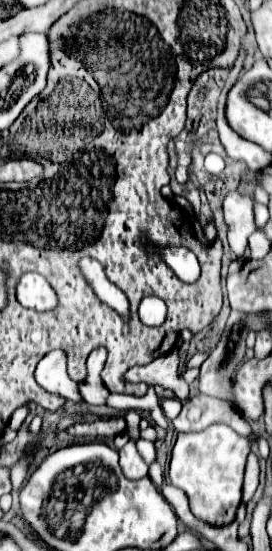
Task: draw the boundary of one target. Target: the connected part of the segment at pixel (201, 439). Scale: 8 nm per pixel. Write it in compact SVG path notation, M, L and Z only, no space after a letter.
M223 423L209 425L197 433L179 433L171 455L169 481L173 487L179 487L187 493L189 507L195 517L215 527L229 525L235 521L235 513L241 505L243 471L249 451L249 439L241 437Z

